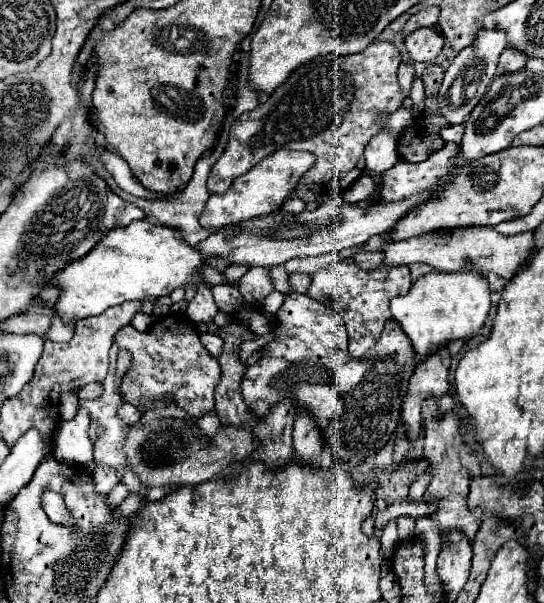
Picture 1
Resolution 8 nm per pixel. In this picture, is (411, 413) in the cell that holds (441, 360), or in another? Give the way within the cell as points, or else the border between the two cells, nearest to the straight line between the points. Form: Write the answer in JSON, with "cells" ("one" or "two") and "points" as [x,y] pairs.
{"cells":"one","points":[[420,384]]}

